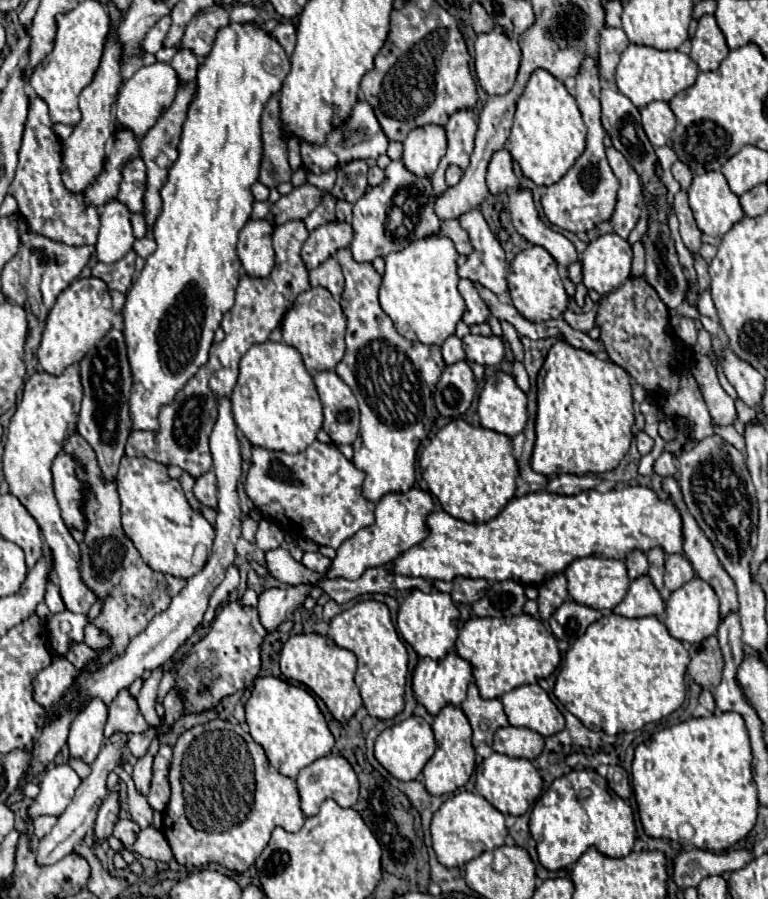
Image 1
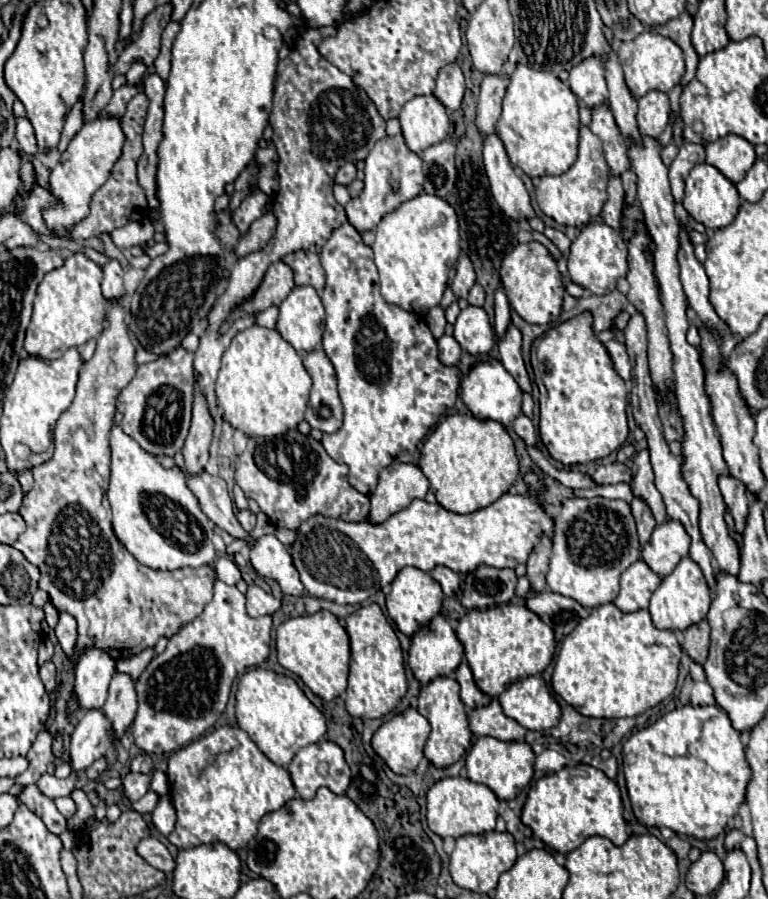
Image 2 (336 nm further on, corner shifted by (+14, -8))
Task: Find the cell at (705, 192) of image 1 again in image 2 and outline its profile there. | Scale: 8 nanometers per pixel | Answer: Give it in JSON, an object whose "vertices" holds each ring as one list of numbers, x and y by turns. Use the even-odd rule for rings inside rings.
{"vertices":[[700,163,690,171,686,179,686,195,682,203,684,203,684,209,696,221,700,221,708,229,720,229,734,221,734,215,738,213,738,207,740,207,740,195,736,185,730,179,726,179,716,167,708,163]]}

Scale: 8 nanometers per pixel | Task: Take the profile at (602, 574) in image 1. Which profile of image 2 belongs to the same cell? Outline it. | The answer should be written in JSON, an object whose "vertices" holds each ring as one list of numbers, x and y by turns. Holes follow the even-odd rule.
{"vertices":[[566,499,562,511,554,517,554,531,552,531,552,557,550,557,550,571,546,575,546,583,554,593,570,597,578,601,586,609,594,609,604,603,612,603,620,591,618,581,620,575,640,559,640,543,636,533,636,523,630,511,630,503,622,499]]}

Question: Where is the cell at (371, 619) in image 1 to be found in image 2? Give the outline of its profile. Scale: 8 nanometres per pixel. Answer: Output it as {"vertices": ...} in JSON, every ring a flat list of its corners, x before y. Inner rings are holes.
{"vertices":[[376,603,360,607,356,613,352,613,346,619,346,631,350,635,350,649,352,649,348,689,344,693,346,709,352,717,360,719,384,717,396,707,396,703,408,691,404,657,396,631]]}

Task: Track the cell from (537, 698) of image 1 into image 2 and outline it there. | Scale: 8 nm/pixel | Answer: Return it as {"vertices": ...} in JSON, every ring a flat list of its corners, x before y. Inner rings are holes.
{"vertices":[[540,675,512,683,498,699,504,713,526,729,550,729,560,721,560,705]]}

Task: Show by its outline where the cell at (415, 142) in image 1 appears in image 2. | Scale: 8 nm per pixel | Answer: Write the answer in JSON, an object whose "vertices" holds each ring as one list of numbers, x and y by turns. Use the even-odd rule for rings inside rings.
{"vertices":[[416,95,402,107,398,119,406,145,414,153,422,153,426,147,444,141,450,131,448,111,434,95]]}

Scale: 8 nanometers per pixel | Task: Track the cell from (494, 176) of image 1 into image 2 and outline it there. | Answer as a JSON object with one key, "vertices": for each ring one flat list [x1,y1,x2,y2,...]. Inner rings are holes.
{"vertices":[[504,73,498,75,484,75,480,85,480,103,478,103,478,117,476,127,482,135,494,133,494,123,500,119,502,113,502,99,506,93,510,77]]}

